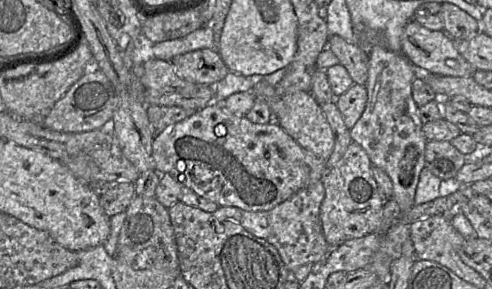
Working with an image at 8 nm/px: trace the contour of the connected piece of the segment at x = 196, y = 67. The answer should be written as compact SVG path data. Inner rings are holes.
M200 49L175 56L171 60L179 77L189 82L215 85L229 72L218 51Z

